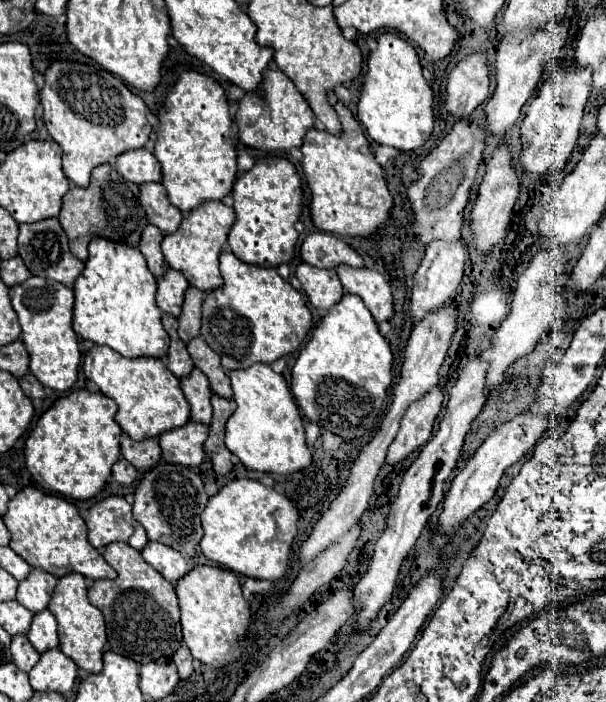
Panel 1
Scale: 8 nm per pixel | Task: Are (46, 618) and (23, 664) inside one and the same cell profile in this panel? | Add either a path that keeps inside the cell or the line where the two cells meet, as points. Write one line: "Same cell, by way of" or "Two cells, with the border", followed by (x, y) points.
Two cells, with the border (27, 635), (28, 640), (32, 643), (32, 646), (34, 646), (34, 648), (41, 654)

